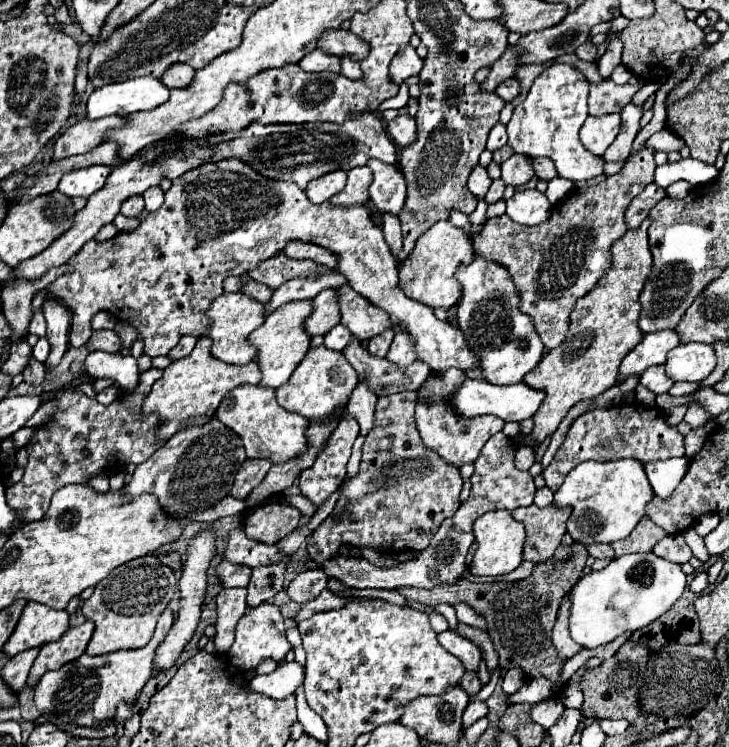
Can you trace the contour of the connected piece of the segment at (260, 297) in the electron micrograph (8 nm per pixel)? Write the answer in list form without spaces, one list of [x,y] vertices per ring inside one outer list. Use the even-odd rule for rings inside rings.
[[[248,273],[240,275],[240,281],[242,281],[242,289],[240,289],[242,293],[250,295],[252,299],[256,299],[256,301],[260,301],[260,303],[266,303],[266,299],[270,299],[272,289],[268,289],[266,285],[262,285],[262,283],[254,281]]]

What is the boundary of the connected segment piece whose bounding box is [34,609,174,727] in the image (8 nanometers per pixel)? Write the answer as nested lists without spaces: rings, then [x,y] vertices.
[[[166,609],[160,615],[154,637],[150,639],[150,643],[146,647],[134,649],[134,651],[118,651],[118,653],[100,655],[100,657],[82,655],[82,657],[66,663],[58,671],[44,673],[40,677],[40,681],[34,685],[36,707],[40,711],[52,715],[58,721],[58,725],[62,725],[62,727],[66,727],[66,725],[94,727],[98,723],[114,721],[116,709],[120,703],[134,703],[140,697],[142,687],[152,677],[156,649],[166,639],[172,625],[174,625],[172,611]]]

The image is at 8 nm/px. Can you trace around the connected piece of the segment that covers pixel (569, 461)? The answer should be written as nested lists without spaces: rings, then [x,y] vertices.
[[[614,405],[608,409],[594,409],[580,415],[572,423],[564,443],[560,445],[552,463],[544,469],[542,477],[546,485],[552,491],[556,491],[562,485],[562,479],[568,475],[568,471],[588,459],[596,459],[596,461],[636,459],[640,463],[650,463],[650,461],[662,461],[662,459],[672,459],[682,455],[684,455],[684,437],[678,433],[676,427],[668,427],[664,423],[658,407]]]

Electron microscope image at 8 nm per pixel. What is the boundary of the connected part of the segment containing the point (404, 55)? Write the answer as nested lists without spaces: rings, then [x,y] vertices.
[[[404,45],[390,63],[390,79],[394,79],[394,83],[400,85],[410,75],[418,75],[420,69],[422,69],[422,59],[416,55],[412,45]]]

